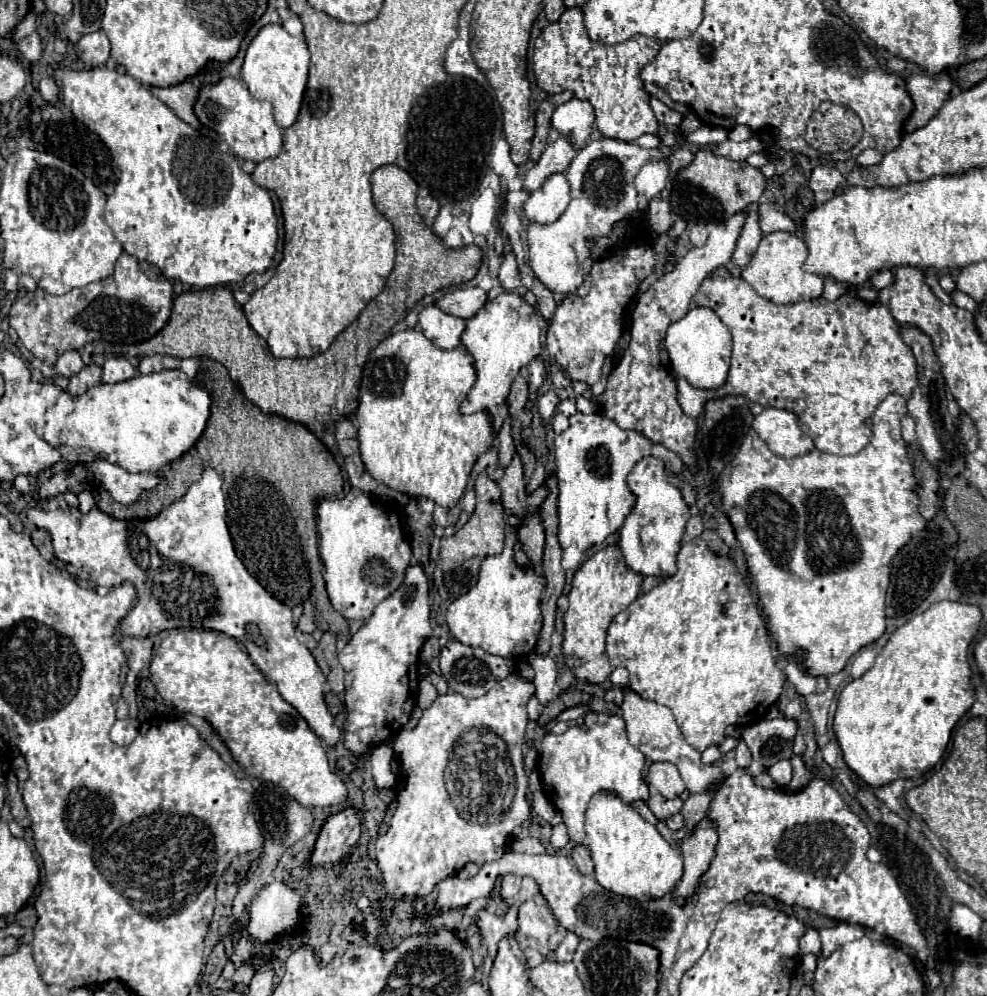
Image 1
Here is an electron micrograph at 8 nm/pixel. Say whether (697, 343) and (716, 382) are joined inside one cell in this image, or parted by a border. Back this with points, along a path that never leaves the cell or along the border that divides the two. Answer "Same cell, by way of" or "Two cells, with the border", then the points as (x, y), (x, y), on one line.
Same cell, by way of (715, 362)

